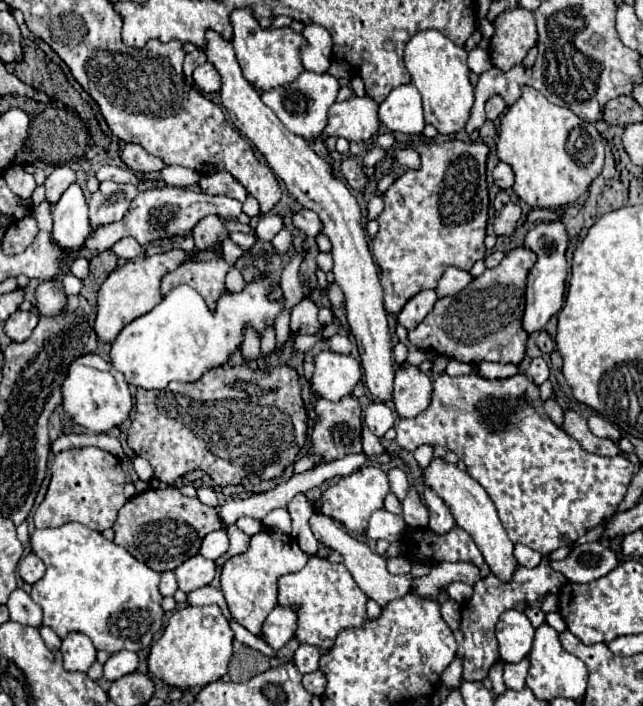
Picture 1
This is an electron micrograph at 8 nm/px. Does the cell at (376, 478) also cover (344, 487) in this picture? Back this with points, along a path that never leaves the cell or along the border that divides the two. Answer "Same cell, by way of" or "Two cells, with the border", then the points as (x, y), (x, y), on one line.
Same cell, by way of (364, 489)

